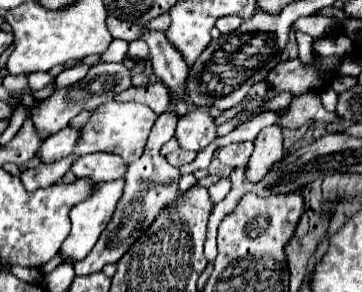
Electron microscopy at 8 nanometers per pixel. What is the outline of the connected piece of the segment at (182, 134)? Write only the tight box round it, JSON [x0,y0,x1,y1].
[175,106,215,152]

